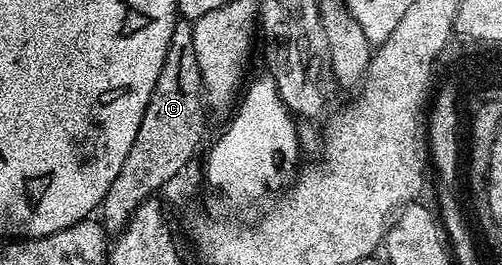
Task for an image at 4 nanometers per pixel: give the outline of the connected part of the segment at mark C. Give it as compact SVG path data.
M180 18L174 26L174 34L170 34L162 74L158 74L154 94L150 94L150 102L146 102L146 114L142 114L142 126L138 126L134 146L130 146L122 170L118 170L114 182L110 182L110 190L106 190L106 198L98 209L105 232L120 233L130 222L134 210L138 210L142 202L153 199L170 177L194 159L204 136L204 110L205 92L194 50L194 30L189 21Z

